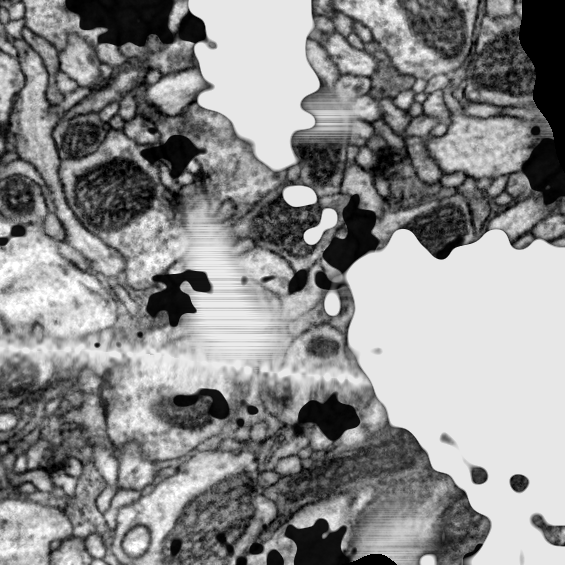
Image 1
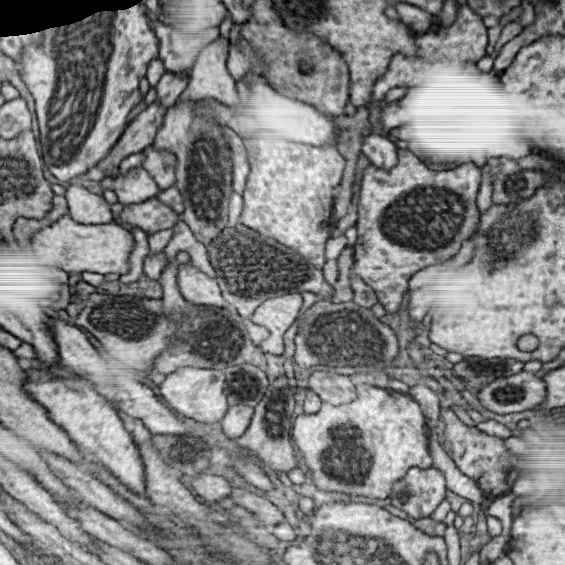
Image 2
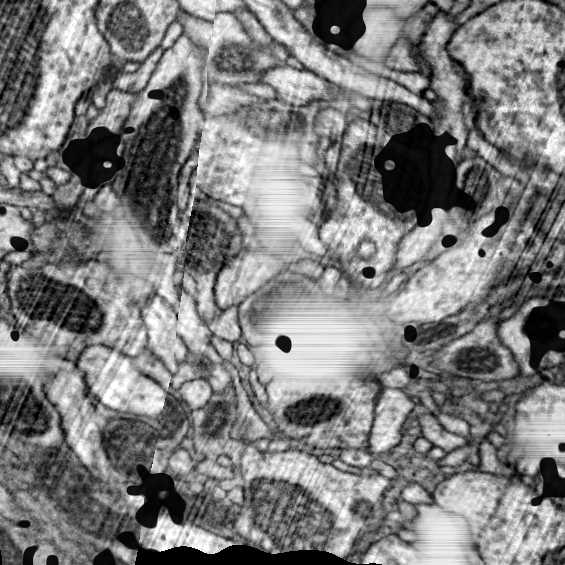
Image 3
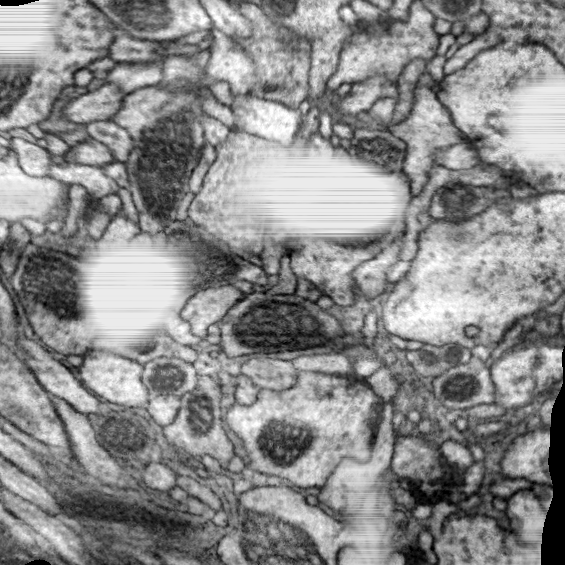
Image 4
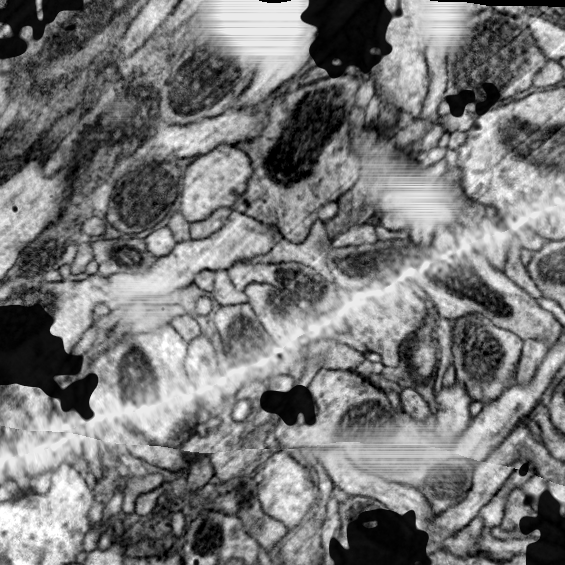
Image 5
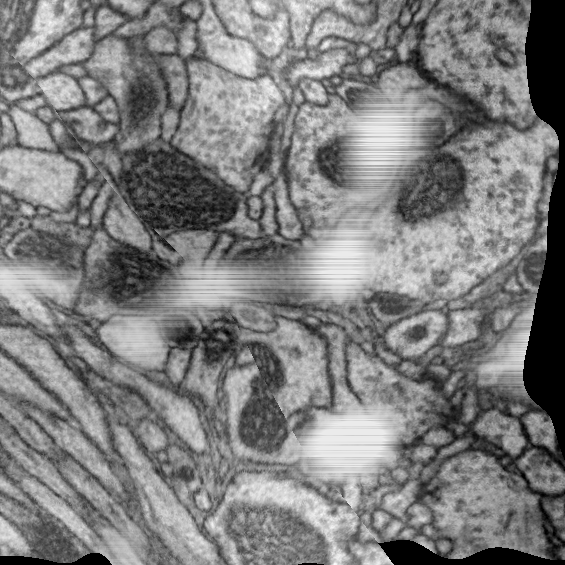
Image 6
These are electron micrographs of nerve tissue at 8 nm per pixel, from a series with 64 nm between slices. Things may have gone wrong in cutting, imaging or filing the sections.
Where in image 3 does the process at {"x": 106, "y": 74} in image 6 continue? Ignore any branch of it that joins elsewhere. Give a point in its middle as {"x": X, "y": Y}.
{"x": 161, "y": 135}

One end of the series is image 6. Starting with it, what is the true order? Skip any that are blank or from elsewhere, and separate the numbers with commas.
6, 2, 4, 1, 3, 5

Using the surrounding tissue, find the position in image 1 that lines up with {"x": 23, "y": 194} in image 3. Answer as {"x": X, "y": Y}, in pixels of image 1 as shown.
{"x": 441, "y": 112}

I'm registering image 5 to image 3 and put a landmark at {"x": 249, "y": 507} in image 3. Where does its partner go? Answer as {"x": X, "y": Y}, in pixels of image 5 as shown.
{"x": 37, "y": 283}

